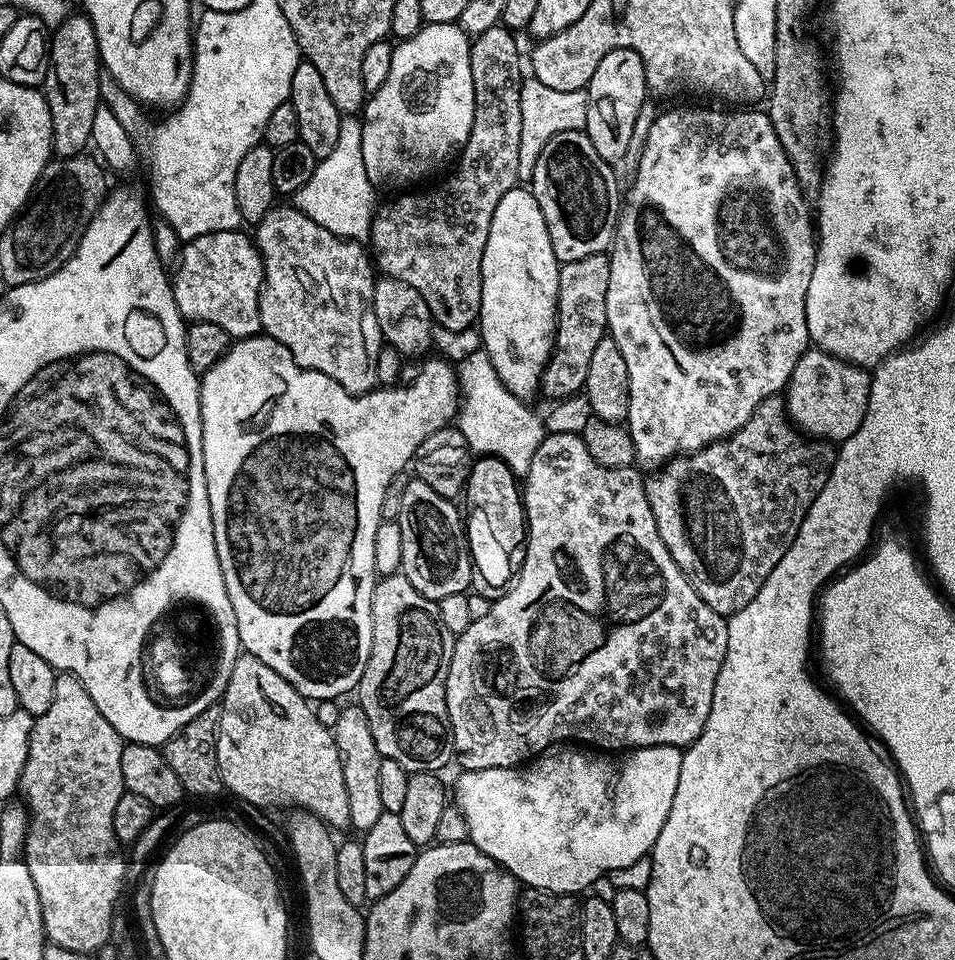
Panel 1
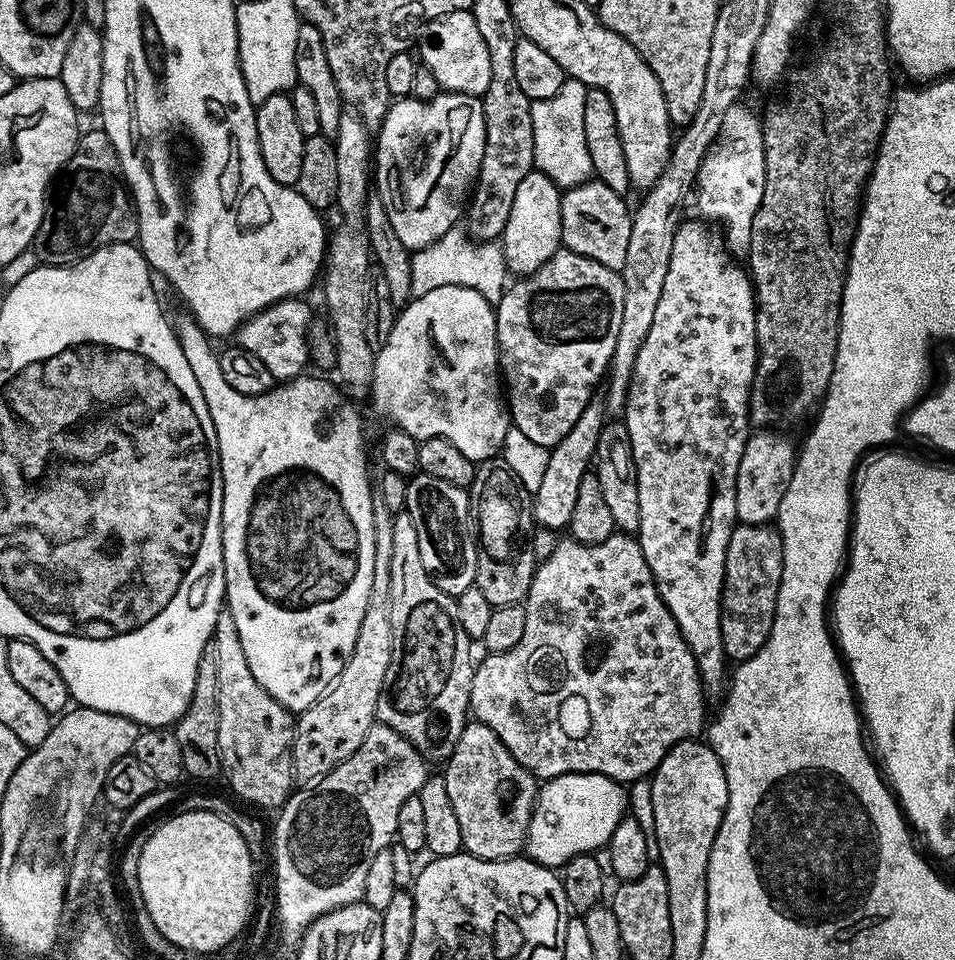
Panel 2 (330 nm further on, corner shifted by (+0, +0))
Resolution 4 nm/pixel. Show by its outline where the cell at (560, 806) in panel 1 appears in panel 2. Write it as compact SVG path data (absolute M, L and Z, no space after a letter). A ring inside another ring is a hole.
M567 772L543 781L536 793L536 805L526 841L527 859L544 868L563 869L568 860L578 855L596 854L607 845L614 826L618 826L624 809L625 785L593 772Z

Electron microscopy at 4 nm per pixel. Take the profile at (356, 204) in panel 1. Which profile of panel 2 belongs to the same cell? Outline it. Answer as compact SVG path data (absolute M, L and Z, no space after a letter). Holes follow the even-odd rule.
M457 226L446 230L446 234L438 238L438 242L434 242L428 248L417 248L412 252L412 296L430 294L430 290L438 290L438 286L466 286L470 290L478 290L482 298L486 298L495 306L504 297L505 287L510 280L503 247L496 242L481 242L469 235L465 229L464 233L462 228Z

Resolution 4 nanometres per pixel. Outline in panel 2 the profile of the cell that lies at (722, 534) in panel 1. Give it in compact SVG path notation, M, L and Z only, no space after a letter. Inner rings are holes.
M737 523L726 546L722 614L722 646L729 661L749 660L766 642L778 602L778 586L782 584L784 543L779 531L768 524Z

